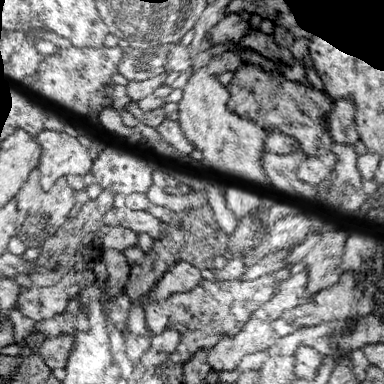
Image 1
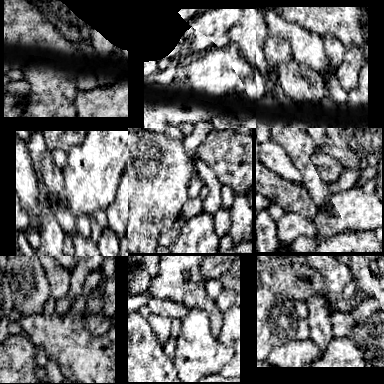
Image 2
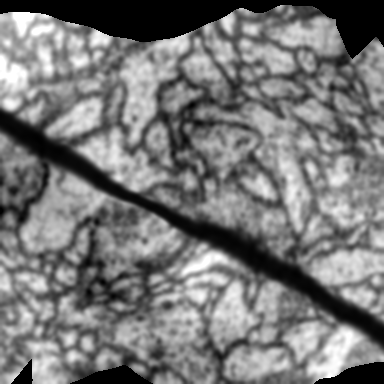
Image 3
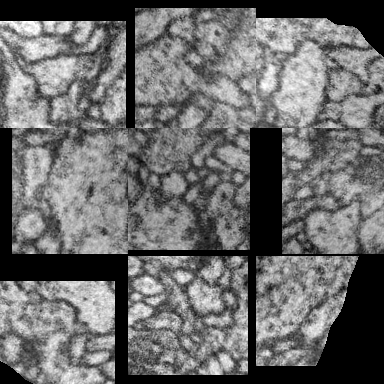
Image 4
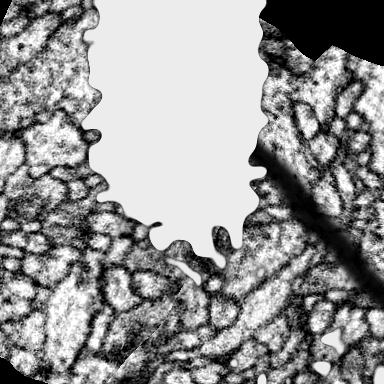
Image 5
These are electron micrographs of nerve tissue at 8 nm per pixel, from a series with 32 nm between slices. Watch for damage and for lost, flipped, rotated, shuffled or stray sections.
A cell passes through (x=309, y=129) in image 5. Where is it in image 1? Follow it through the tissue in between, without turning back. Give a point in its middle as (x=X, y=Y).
(x=277, y=143)

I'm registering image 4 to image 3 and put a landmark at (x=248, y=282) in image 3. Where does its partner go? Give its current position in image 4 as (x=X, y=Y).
(x=317, y=206)

